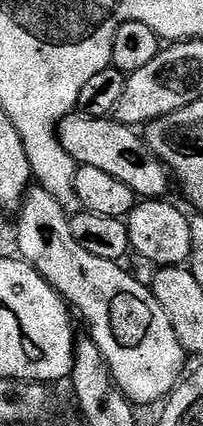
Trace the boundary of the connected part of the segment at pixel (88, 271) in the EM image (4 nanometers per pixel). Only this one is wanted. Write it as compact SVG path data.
M39 187L29 188L28 195L18 210L18 216L20 218L16 221L16 245L20 248L19 256L32 268L37 269L77 314L80 312L84 316L85 323L89 325L85 326L90 330L94 343L98 343L98 351L102 351L116 386L137 406L152 405L155 401L163 402L176 388L185 372L186 354L182 343L178 343L178 335L166 311L162 311L151 288L145 282L143 285L138 278L131 277L123 269L123 264L98 259L98 255L90 255L90 251L84 250L78 244L78 239L74 239L74 231L70 231L69 214L64 212L58 199L54 199L50 191Z

